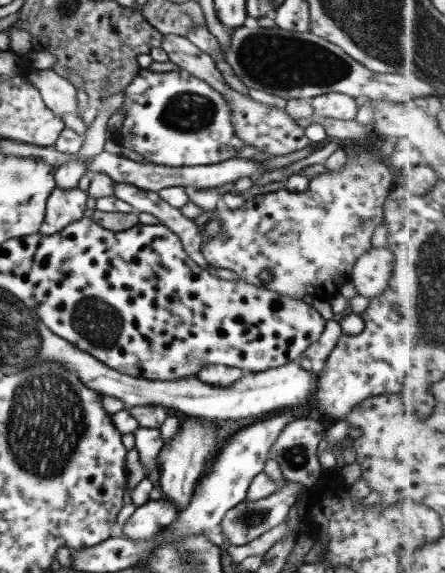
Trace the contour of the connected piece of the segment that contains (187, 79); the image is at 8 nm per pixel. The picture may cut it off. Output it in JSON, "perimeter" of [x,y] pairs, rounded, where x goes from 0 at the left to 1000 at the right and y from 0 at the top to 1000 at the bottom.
{"perimeter":[[[315,119],[312,127],[279,148],[276,194],[281,206],[261,232],[261,248],[312,267],[339,286],[380,291],[479,288],[528,276],[551,257],[521,216],[521,190],[501,164],[479,155],[461,140],[429,131],[420,122],[346,126]]]}

